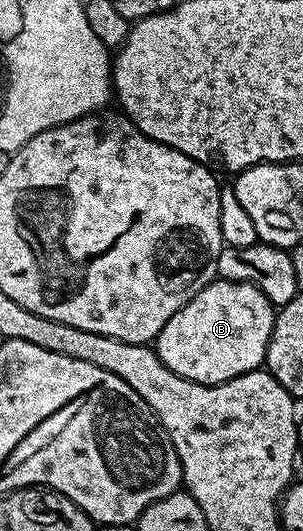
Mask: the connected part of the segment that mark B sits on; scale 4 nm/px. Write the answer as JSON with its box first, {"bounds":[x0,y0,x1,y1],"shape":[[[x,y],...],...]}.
{"bounds":[153,277,276,385],"shape":[[[217,277],[212,283],[205,285],[201,293],[197,293],[186,305],[177,309],[177,313],[173,313],[169,321],[165,321],[161,333],[153,340],[153,346],[164,365],[181,377],[205,385],[227,383],[233,377],[258,371],[264,366],[276,314],[276,304],[271,303],[269,297],[261,293],[261,289],[248,283],[238,283]]]}

